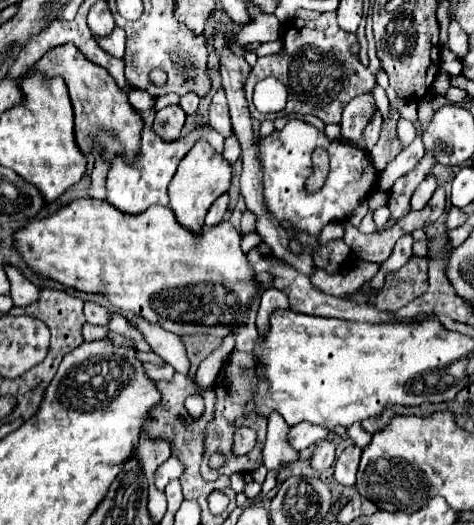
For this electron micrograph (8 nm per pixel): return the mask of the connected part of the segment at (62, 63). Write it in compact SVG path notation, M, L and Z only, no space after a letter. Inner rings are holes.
M69 42L47 50L31 70L41 72L43 76L49 78L61 76L65 80L75 112L75 138L83 154L103 152L109 162L115 154L127 156L127 160L135 156L135 152L139 150L139 132L143 130L143 120L131 108L127 94L115 84L115 80L109 76L105 68L87 60L83 52Z

